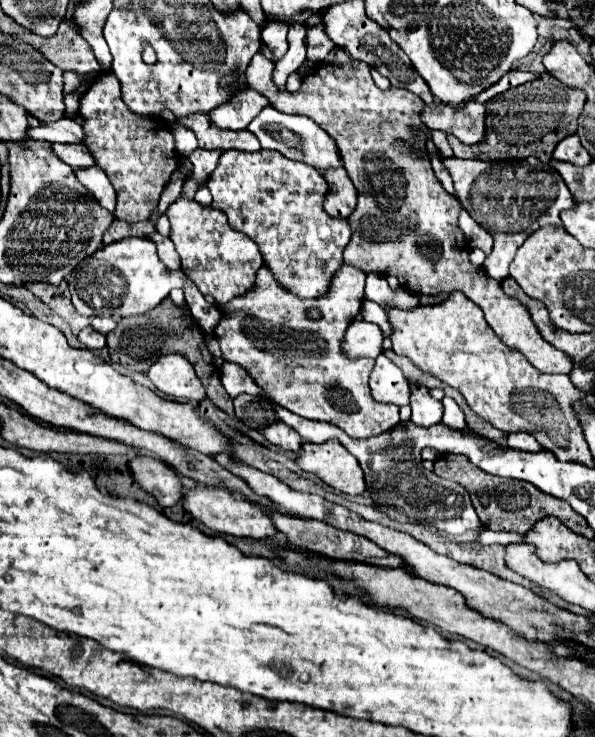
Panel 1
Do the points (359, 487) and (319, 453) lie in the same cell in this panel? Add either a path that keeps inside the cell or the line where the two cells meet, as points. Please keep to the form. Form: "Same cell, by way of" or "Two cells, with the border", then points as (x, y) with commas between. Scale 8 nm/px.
Same cell, by way of (339, 465)

